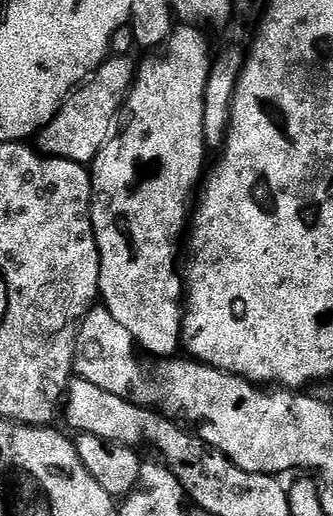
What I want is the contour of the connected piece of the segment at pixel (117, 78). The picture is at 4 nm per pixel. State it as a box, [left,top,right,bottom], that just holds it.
[38,57,137,164]

